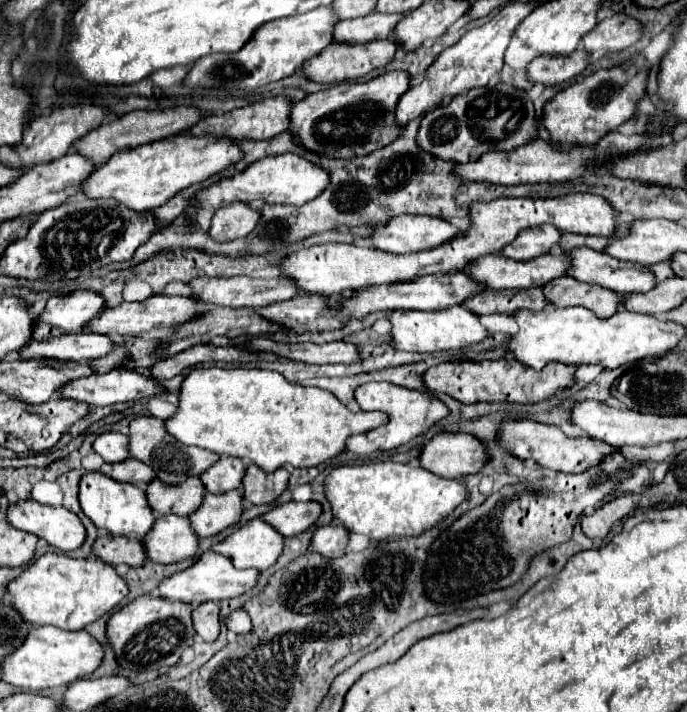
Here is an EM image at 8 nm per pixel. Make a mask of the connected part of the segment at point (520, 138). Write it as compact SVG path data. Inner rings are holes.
M506 83L494 87L478 87L456 95L448 105L442 105L424 115L416 143L426 153L440 157L444 161L468 163L476 161L480 153L488 149L516 149L536 137L534 127L536 111L526 91L516 89Z

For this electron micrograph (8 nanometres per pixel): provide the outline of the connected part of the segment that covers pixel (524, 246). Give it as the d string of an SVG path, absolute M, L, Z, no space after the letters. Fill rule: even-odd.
M540 225L536 229L528 229L520 233L520 237L512 241L512 245L506 245L502 255L510 259L514 257L534 257L536 259L548 253L552 247L556 247L560 237L562 237L562 231L556 229L554 225Z

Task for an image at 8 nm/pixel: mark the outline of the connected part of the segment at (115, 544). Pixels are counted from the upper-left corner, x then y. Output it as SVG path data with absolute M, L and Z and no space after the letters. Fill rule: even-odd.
M122 535L98 537L94 543L94 553L110 565L128 563L130 567L142 567L148 561L142 539L130 539Z

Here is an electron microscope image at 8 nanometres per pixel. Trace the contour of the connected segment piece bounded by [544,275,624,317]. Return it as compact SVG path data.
M568 275L550 281L544 291L548 301L552 301L556 307L580 305L594 311L598 317L612 317L624 303L624 297L620 293L604 289L600 285L582 283Z

